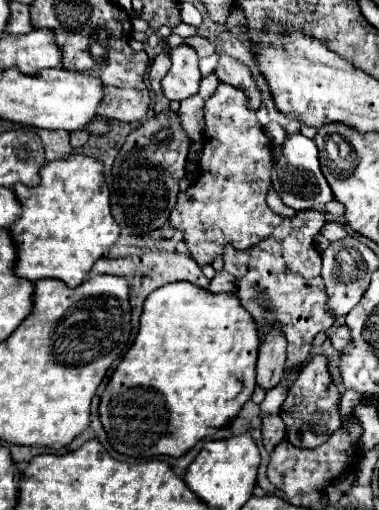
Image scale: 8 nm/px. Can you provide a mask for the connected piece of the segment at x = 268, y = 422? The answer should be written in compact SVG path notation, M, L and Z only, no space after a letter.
M270 415L270 417L262 417L262 437L264 437L264 447L268 453L272 453L272 449L286 437L284 431L284 423L278 415Z

